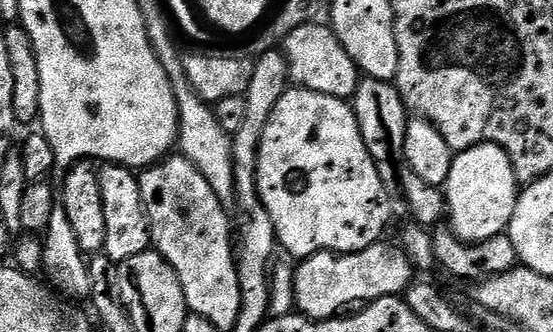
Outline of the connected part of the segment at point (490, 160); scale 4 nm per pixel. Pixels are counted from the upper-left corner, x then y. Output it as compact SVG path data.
M485 141L481 145L473 145L470 149L460 150L451 163L451 175L447 175L447 183L443 187L447 225L460 241L486 241L495 235L506 232L511 223L511 215L515 215L515 203L519 196L519 182L511 159L503 147Z

